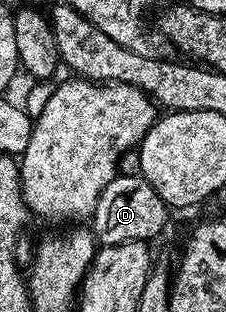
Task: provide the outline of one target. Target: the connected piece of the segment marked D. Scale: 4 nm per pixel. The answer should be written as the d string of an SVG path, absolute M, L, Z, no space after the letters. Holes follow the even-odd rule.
M117 173L110 184L98 196L96 206L90 215L90 229L100 246L113 246L127 242L148 242L164 230L168 222L170 208L154 192L152 185L139 173ZM92 222L92 223L91 223Z

